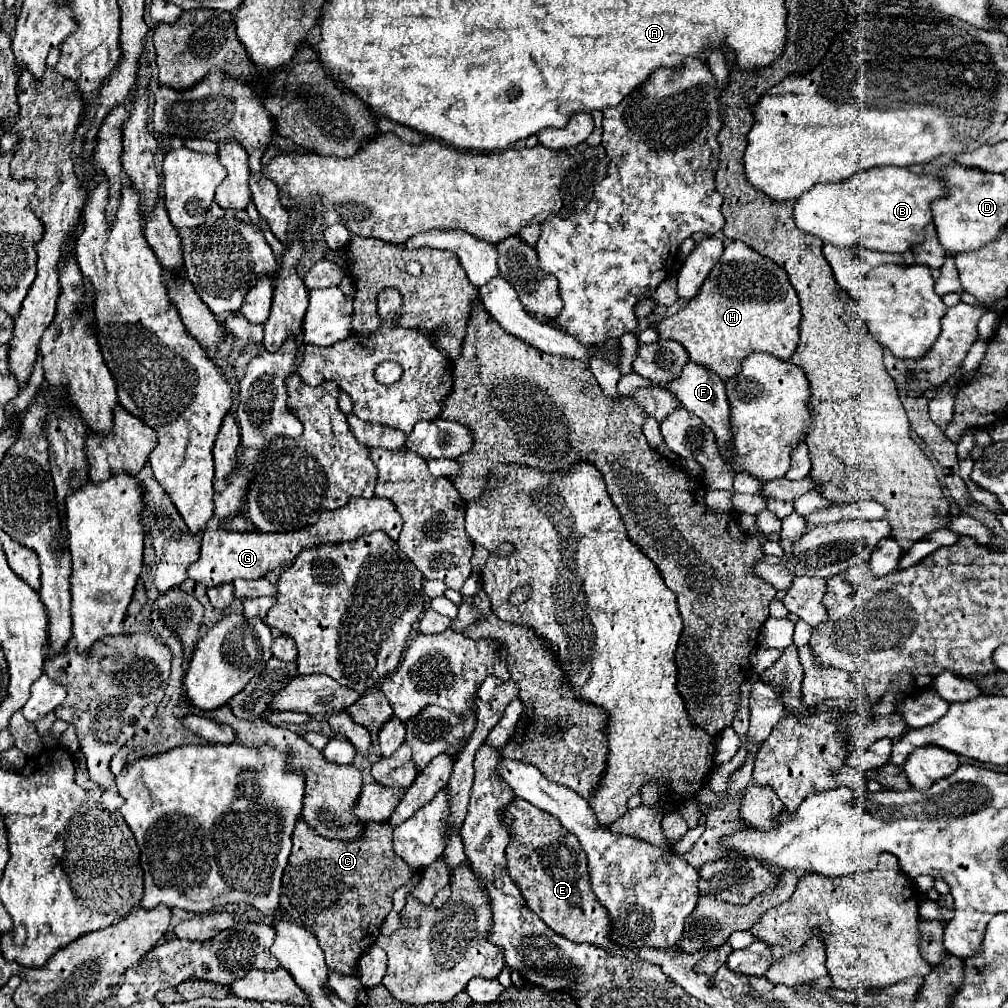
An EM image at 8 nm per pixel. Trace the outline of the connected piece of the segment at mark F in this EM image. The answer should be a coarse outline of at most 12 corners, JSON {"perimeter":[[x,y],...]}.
{"perimeter":[[688,361],[662,389],[698,415],[716,435],[730,441],[724,381]]}

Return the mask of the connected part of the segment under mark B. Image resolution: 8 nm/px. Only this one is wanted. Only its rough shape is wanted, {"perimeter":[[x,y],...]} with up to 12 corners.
{"perimeter":[[864,169],[796,201],[802,231],[842,249],[924,241],[934,175]]}

